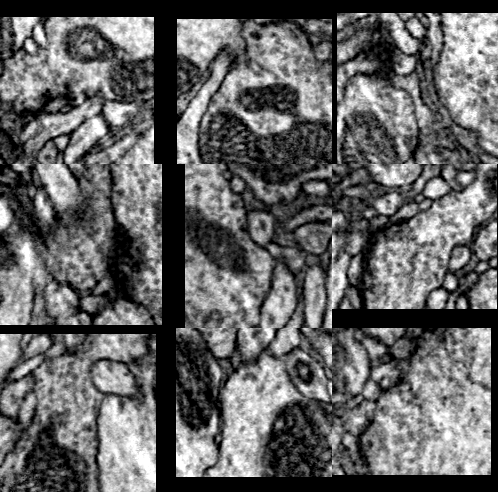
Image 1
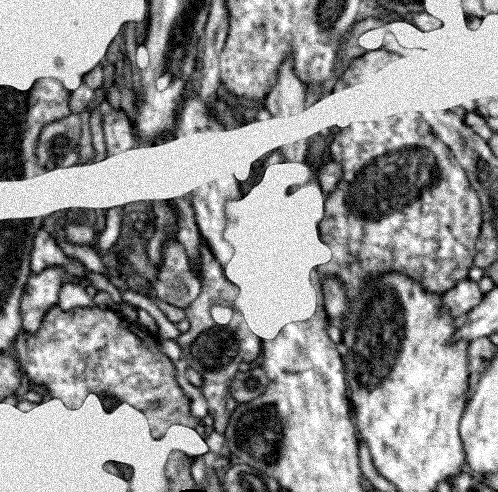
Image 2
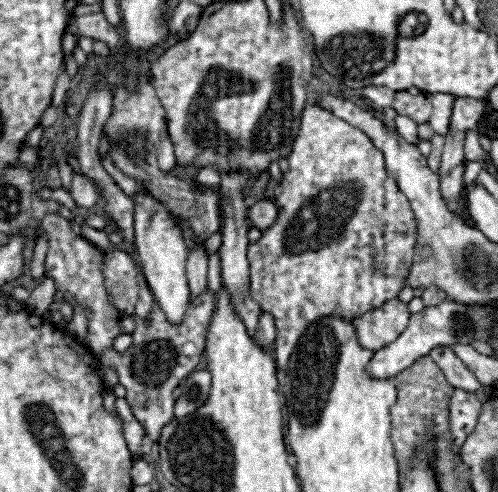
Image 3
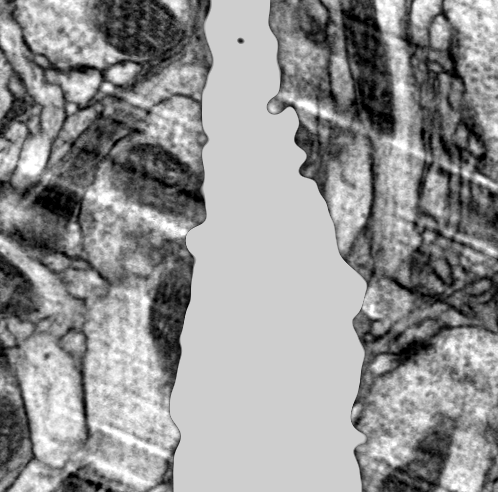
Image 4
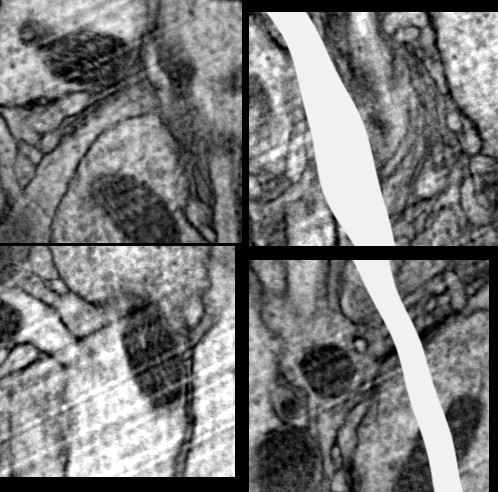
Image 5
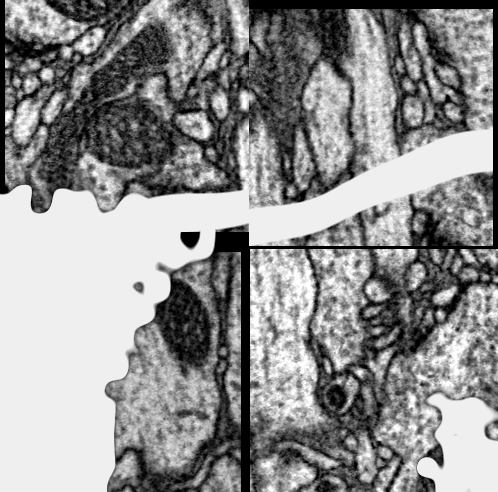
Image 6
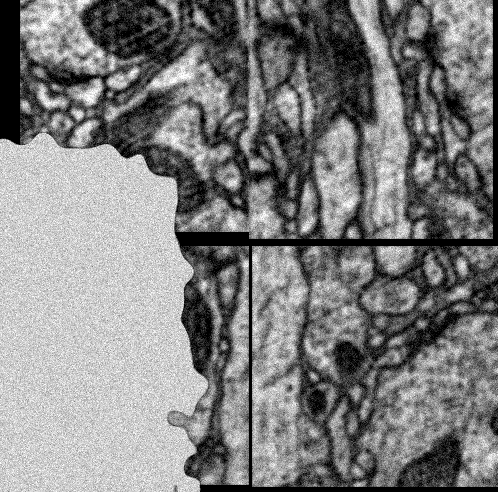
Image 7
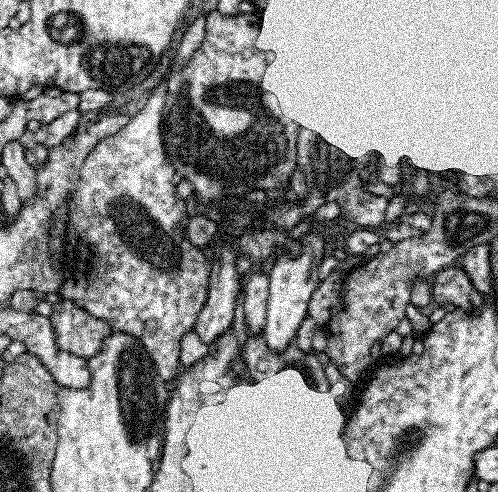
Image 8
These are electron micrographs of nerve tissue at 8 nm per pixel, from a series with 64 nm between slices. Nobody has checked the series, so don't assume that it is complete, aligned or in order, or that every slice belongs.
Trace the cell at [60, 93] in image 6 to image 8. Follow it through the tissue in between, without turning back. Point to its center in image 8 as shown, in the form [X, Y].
[64, 127]

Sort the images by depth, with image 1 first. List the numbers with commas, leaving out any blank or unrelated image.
1, 8, 3, 5, 2, 4, 7, 6

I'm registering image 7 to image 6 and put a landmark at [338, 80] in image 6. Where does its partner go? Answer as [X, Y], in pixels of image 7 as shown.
[354, 122]

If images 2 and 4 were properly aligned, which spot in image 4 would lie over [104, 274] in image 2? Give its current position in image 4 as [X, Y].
[453, 291]

